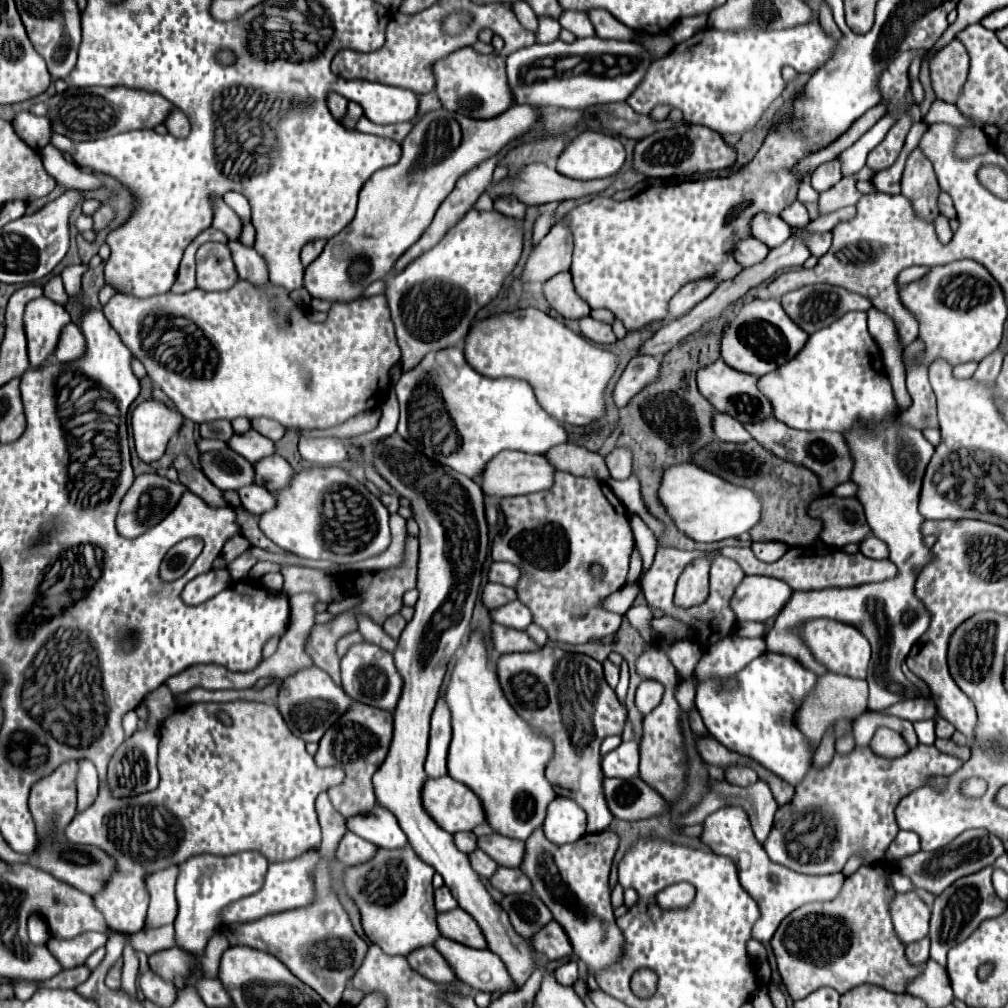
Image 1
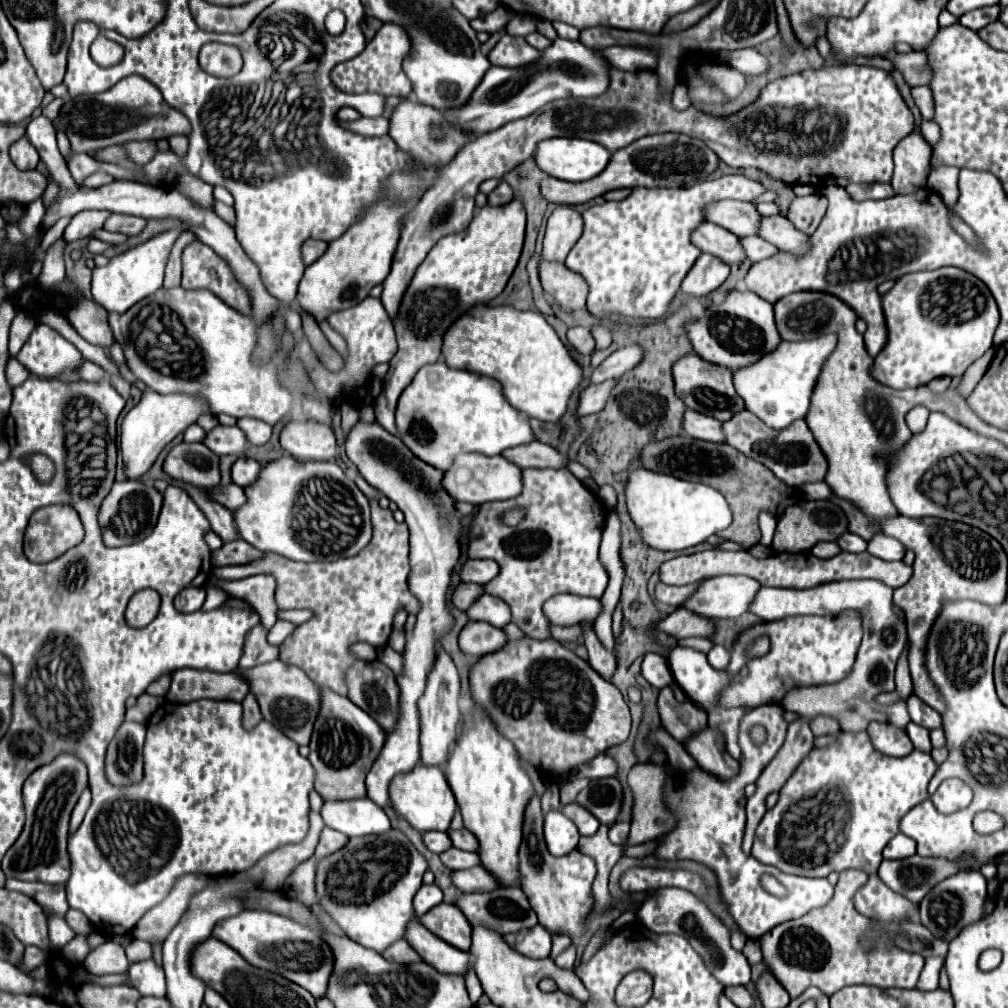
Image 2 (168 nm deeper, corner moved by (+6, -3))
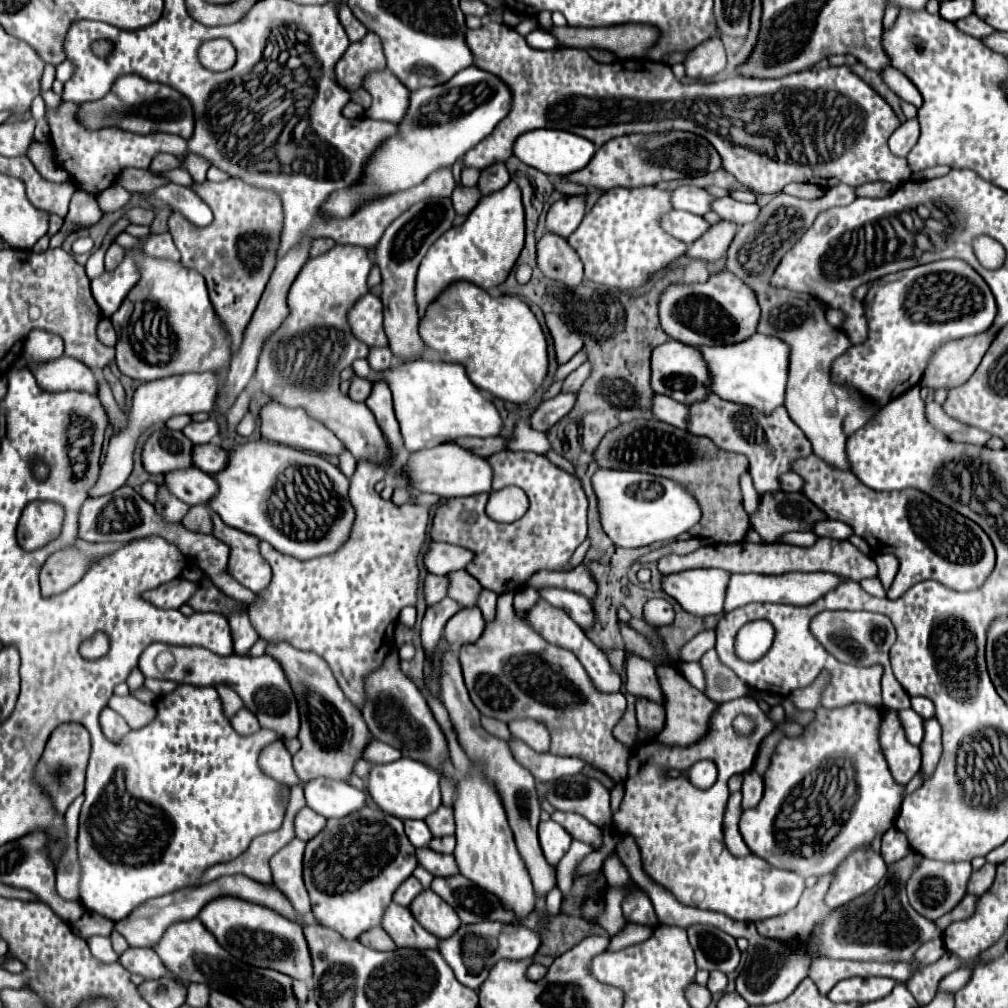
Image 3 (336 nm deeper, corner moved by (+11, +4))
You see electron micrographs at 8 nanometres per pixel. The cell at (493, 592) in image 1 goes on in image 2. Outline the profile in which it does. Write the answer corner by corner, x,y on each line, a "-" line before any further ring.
462,582
454,592
454,606
460,610
468,610
480,596
484,596
484,588
478,584
466,584

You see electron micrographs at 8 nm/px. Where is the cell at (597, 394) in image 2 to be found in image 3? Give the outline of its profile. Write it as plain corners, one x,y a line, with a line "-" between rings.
559,393
557,397
541,403
529,419
531,429
537,429
537,431
551,429
561,417
569,413
569,409
573,407
573,401
575,401
575,393

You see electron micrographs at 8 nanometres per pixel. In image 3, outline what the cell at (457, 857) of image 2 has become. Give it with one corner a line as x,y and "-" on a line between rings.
449,835
449,837
433,837
429,841
429,847
437,853
453,853
455,849
455,837

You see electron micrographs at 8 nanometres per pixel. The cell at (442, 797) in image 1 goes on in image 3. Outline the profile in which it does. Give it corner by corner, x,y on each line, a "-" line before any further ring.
405,757
387,765
373,765
367,777
367,791
385,813
399,819
425,819
441,805
439,775
427,765

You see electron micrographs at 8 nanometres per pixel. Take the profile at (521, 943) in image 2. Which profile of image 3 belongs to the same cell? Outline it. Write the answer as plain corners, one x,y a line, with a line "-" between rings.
481,921
473,925
461,925
451,937
439,941
439,953
453,969
459,983
469,989
479,989
481,983
489,977
489,969
501,961
521,961
535,955
541,945
541,937
537,931
527,929
521,923
501,923
501,921

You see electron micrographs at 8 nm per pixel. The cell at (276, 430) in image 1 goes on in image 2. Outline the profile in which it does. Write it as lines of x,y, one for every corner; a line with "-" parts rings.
242,418
242,420
238,420
238,426
246,432
246,438
250,440
252,446
262,446
272,436
272,426
266,422
260,422
256,418

